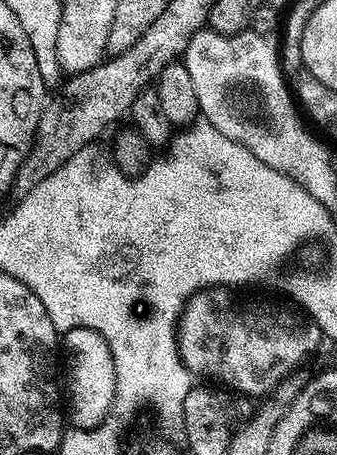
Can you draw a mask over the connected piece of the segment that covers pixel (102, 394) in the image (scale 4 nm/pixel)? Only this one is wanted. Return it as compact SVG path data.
M72 328L65 331L60 342L64 351L64 374L70 379L64 382L64 398L70 401L64 410L69 425L76 430L94 430L107 421L110 405L116 402L116 368L112 352L104 336L92 328Z

